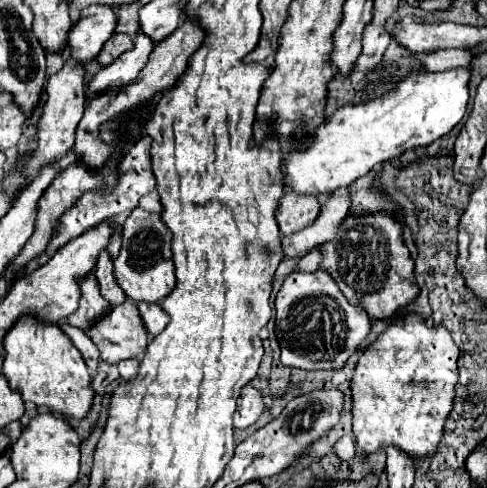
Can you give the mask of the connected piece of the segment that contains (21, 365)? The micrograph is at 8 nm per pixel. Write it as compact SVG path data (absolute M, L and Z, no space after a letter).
M22 315L4 337L4 367L12 389L20 391L26 403L46 405L52 413L62 413L66 417L82 419L94 399L94 389L90 387L90 373L84 365L80 351L68 341L68 335L58 323L42 323L36 315Z

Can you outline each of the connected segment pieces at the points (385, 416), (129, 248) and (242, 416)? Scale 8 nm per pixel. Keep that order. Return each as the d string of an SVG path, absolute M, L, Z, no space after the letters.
M406 315L402 319L396 319L386 327L386 331L372 341L362 357L358 359L358 365L354 369L352 377L352 431L356 435L358 447L364 451L376 451L380 447L396 445L412 457L428 455L432 449L436 449L436 441L440 441L444 423L452 411L454 401L454 385L458 381L458 347L452 341L446 327L430 325L420 315Z
M136 207L128 215L128 219L124 221L122 249L114 261L114 275L118 279L118 285L124 289L126 297L134 299L136 303L158 303L174 291L176 277L170 249L170 229L164 227L158 213L150 213L142 207Z
M246 385L238 397L238 409L234 413L234 427L236 429L250 427L264 409L266 407L262 403L262 393L256 391L252 385Z

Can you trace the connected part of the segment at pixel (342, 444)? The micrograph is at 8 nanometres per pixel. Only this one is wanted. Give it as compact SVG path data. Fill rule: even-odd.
M342 437L342 439L334 445L334 451L338 453L338 457L340 457L340 459L350 461L350 459L354 457L354 453L356 453L356 447L354 447L352 437Z

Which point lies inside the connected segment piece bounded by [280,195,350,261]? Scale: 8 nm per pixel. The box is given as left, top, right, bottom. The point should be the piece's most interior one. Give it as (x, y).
(335, 210)

